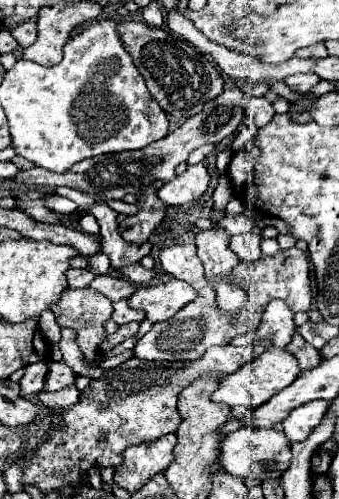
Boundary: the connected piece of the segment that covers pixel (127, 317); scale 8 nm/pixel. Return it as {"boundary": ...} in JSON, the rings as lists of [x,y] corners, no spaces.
{"boundary":[[[116,301],[114,303],[114,311],[112,311],[112,321],[116,321],[118,325],[124,325],[124,323],[130,323],[130,321],[138,321],[142,323],[144,321],[144,311],[136,311],[132,307],[128,307],[126,301]]]}

